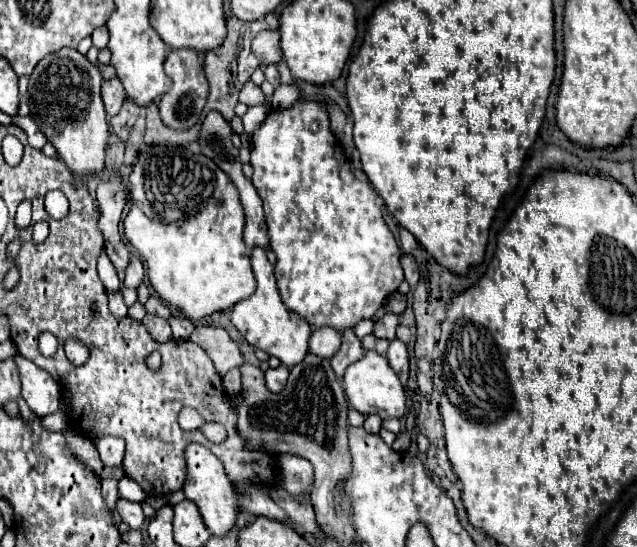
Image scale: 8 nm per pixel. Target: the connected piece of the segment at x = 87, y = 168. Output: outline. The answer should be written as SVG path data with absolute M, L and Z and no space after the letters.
M62 48L44 56L30 76L32 100L30 116L46 134L76 176L86 176L104 170L104 150L108 144L108 118L100 96L102 74L96 64L90 64L84 54L74 48Z

